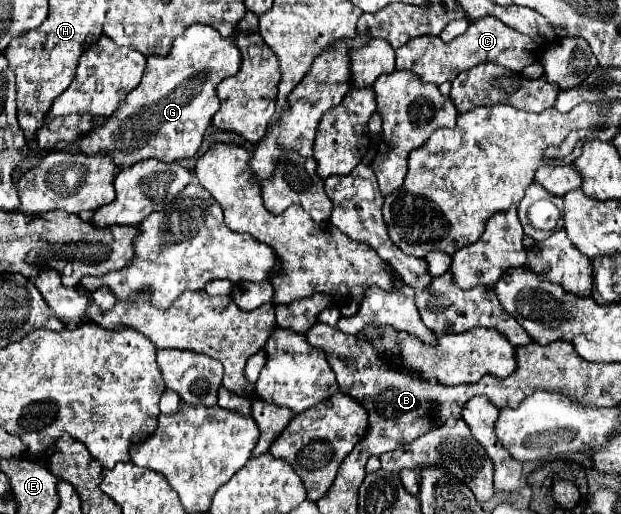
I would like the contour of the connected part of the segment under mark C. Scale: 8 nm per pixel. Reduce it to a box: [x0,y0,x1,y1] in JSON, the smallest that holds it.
[397,16,543,86]

